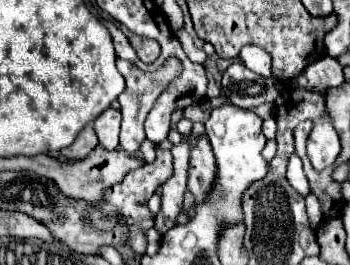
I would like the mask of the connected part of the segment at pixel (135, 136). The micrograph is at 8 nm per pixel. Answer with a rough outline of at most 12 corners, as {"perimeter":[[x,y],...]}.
{"perimeter":[[116,60],[126,80],[118,96],[120,148],[136,154],[146,140],[144,120],[180,68],[170,60],[142,72]]}

